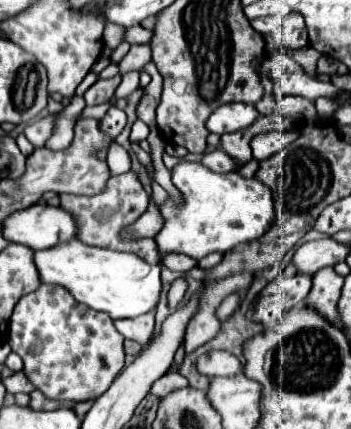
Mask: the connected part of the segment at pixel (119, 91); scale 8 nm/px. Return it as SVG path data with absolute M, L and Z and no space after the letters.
M131 71L122 76L122 81L117 87L114 97L116 99L126 98L139 88L140 72Z

